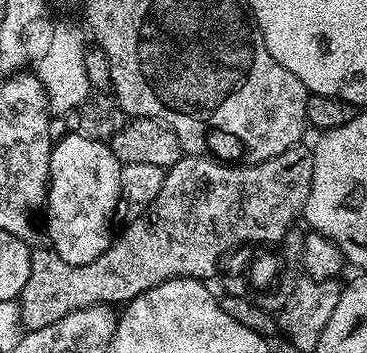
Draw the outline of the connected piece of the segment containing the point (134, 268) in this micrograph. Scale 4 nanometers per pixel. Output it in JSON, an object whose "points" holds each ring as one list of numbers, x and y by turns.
{"points":[[305,144,287,148,287,152,279,152,279,156,271,160,252,164,226,164,208,156,182,156,166,169,163,186,155,200,151,200,138,213,141,215,122,234,120,231,91,264,72,266,51,248,33,250,31,276,19,299,24,329,47,328,47,324,55,324,55,320,88,306,127,303,172,278,209,280,213,265,224,259,229,251,249,244,245,242,277,242,292,228,293,221,302,217,312,175,313,155]]}

